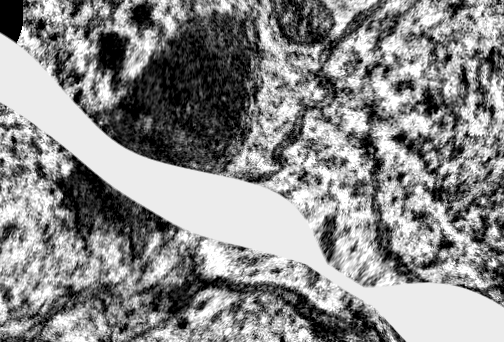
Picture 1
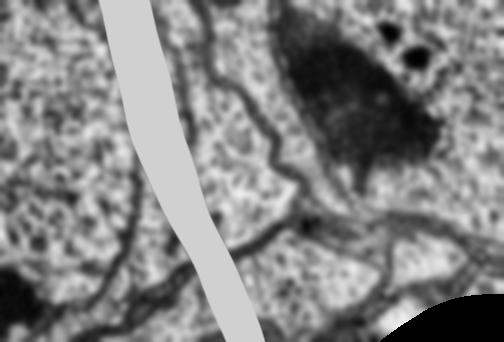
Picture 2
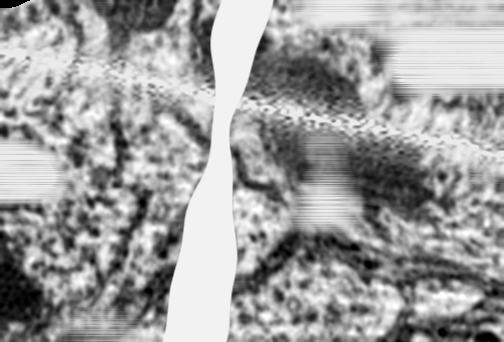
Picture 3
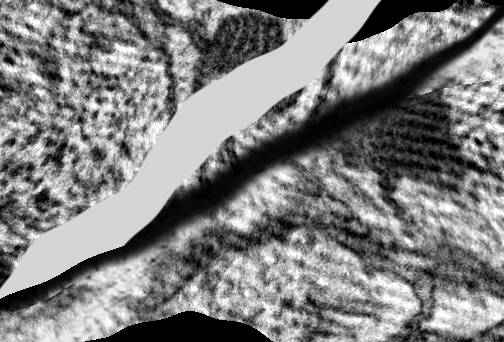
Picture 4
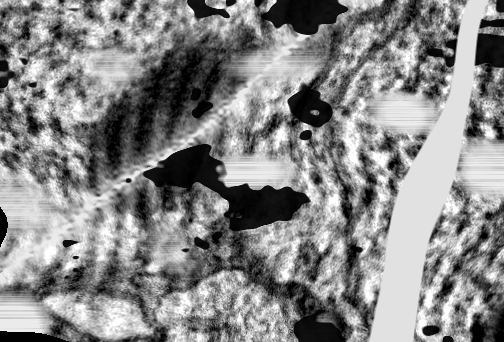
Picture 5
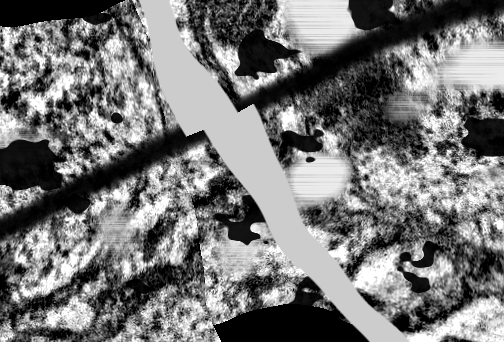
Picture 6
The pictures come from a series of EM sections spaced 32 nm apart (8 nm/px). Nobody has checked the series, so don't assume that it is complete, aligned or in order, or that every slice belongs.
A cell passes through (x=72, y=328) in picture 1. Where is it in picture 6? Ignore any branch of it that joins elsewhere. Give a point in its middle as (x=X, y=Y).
(x=388, y=275)

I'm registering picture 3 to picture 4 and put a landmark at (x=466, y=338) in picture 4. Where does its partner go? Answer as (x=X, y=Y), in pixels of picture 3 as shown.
(x=444, y=325)

